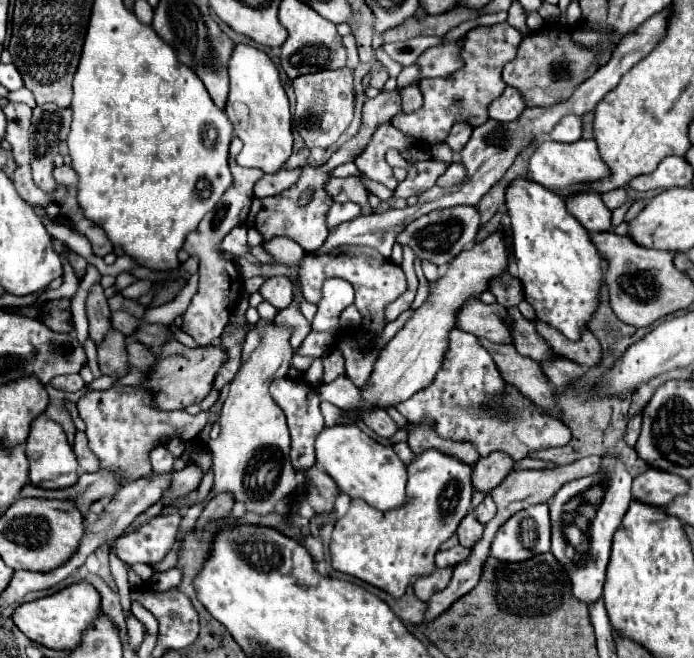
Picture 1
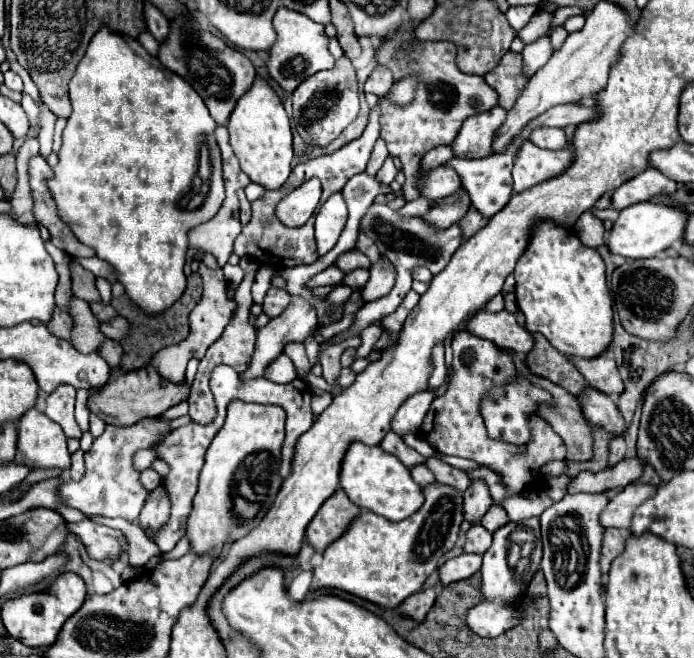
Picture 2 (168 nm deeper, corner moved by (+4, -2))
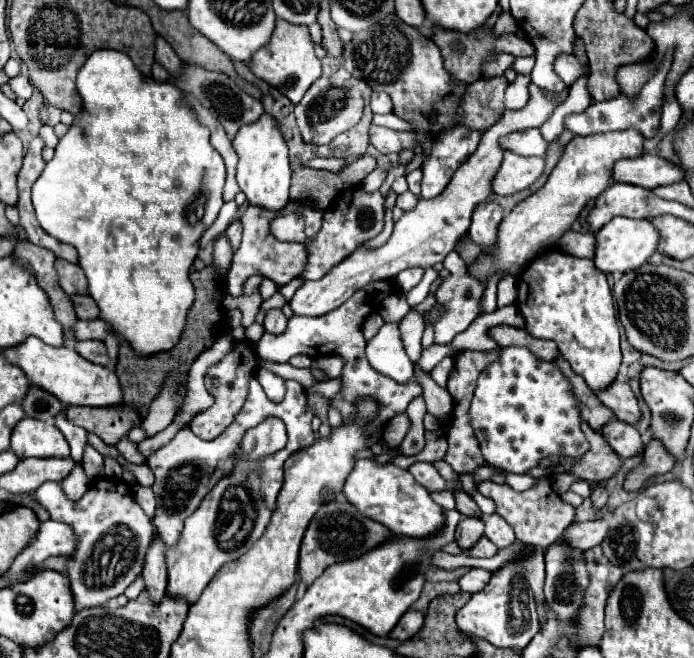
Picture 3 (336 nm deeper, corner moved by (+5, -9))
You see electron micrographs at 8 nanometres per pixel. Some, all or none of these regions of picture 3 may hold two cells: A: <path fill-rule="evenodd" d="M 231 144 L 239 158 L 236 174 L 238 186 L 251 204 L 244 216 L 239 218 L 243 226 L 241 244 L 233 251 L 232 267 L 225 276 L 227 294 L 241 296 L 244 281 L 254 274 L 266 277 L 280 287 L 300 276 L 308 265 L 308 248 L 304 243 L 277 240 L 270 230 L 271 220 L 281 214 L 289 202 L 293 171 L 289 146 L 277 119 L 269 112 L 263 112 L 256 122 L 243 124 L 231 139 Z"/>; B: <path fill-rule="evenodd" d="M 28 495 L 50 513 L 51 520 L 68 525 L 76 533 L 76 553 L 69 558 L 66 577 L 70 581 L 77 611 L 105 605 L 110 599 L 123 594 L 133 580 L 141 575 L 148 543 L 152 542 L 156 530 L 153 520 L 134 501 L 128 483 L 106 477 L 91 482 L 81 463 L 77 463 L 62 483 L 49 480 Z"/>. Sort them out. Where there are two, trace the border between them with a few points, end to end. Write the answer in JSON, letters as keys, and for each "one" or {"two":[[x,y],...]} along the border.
{"A":{"two":[[251,205],[262,205],[268,209],[280,212]]},"B":{"two":[[92,482],[83,494],[76,499],[68,497],[63,492],[61,483]]}}

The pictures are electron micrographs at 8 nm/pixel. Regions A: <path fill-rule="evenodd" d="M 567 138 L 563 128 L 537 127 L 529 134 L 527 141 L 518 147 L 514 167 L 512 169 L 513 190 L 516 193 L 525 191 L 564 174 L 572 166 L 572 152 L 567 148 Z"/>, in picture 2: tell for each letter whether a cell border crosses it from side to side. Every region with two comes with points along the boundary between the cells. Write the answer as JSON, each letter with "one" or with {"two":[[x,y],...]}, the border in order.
{"A":{"two":[[528,140],[536,146],[551,150],[566,147]]}}

